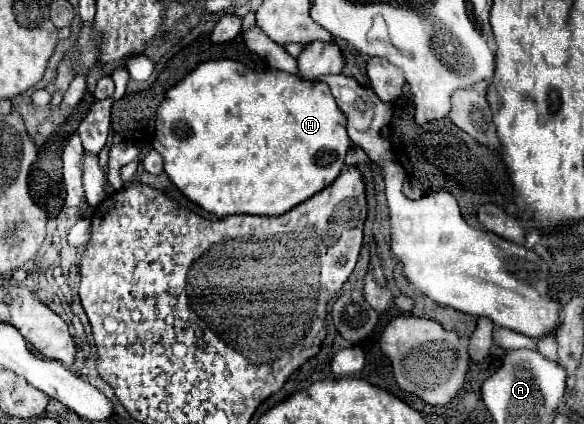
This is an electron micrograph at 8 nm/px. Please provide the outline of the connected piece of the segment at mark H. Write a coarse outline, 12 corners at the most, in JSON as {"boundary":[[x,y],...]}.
{"boundary":[[205,61],[153,149],[217,217],[283,215],[345,167],[329,87]]}

